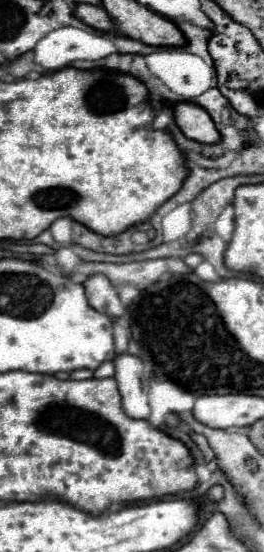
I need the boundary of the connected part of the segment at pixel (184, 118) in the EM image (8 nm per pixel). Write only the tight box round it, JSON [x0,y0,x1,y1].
[175,103,221,143]

